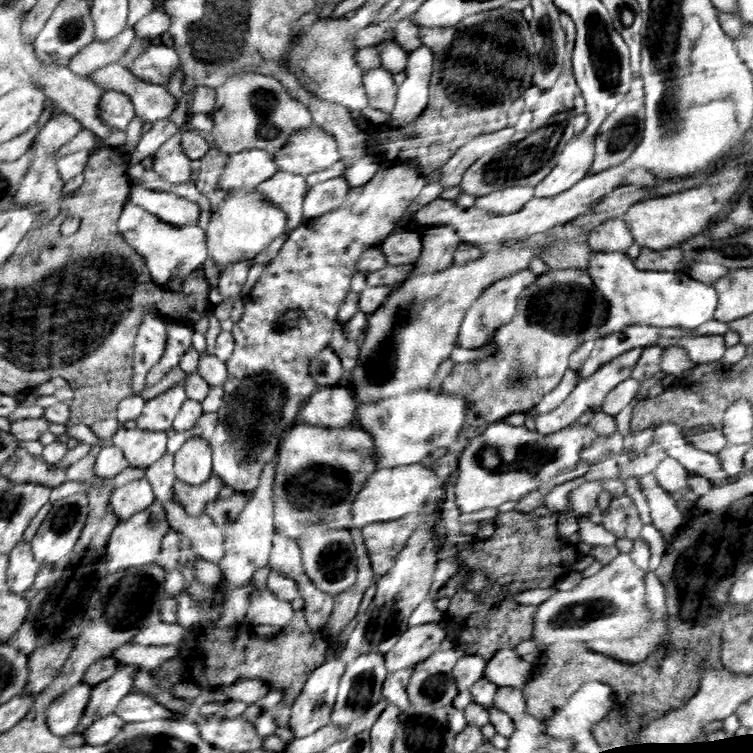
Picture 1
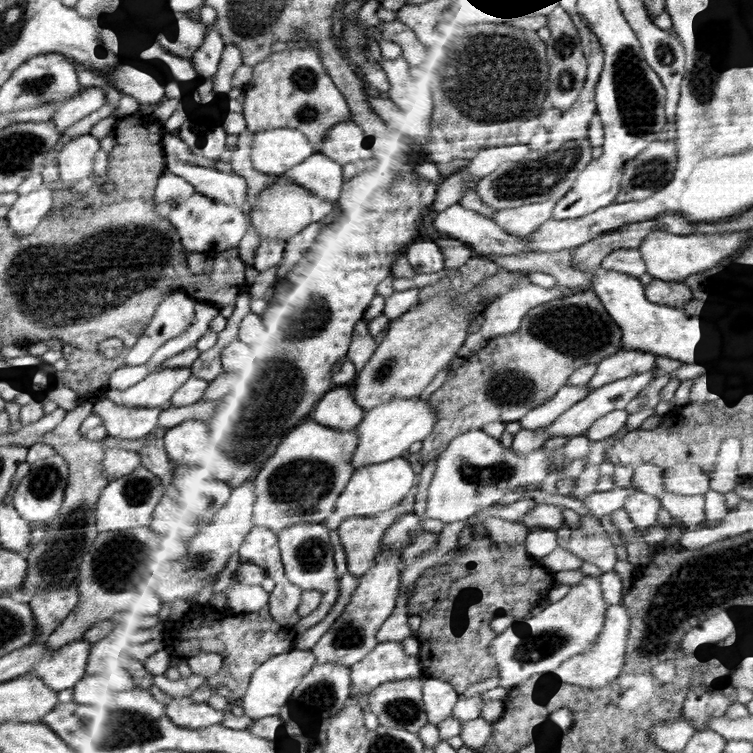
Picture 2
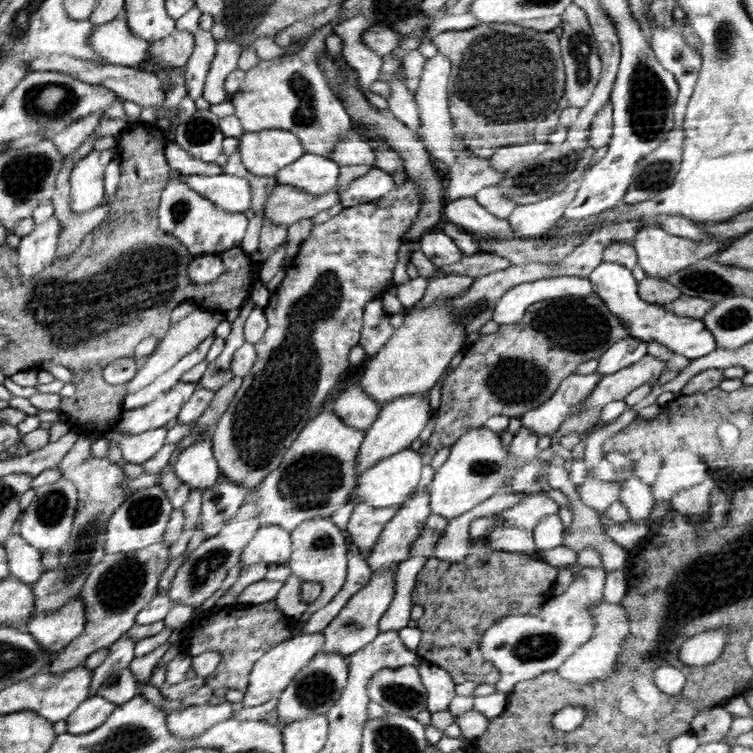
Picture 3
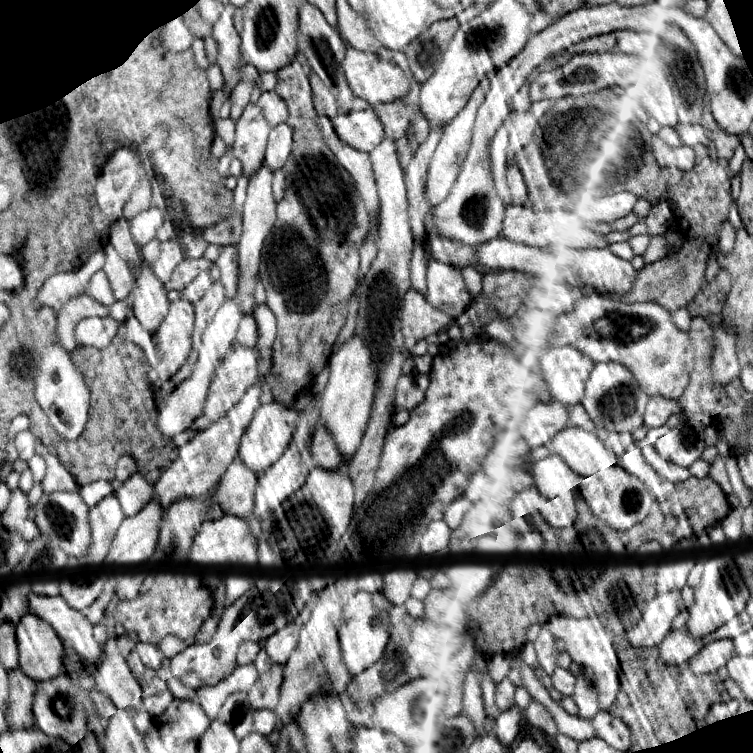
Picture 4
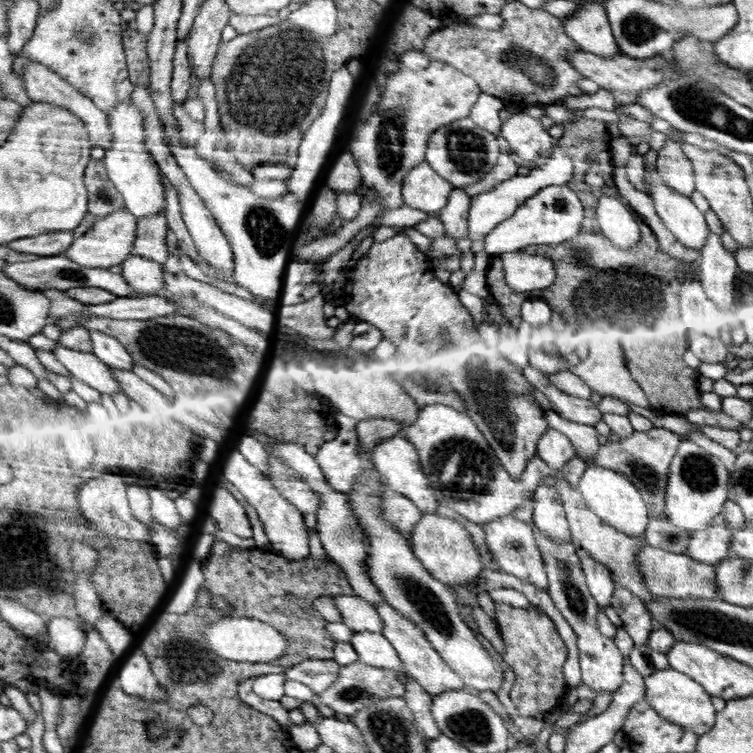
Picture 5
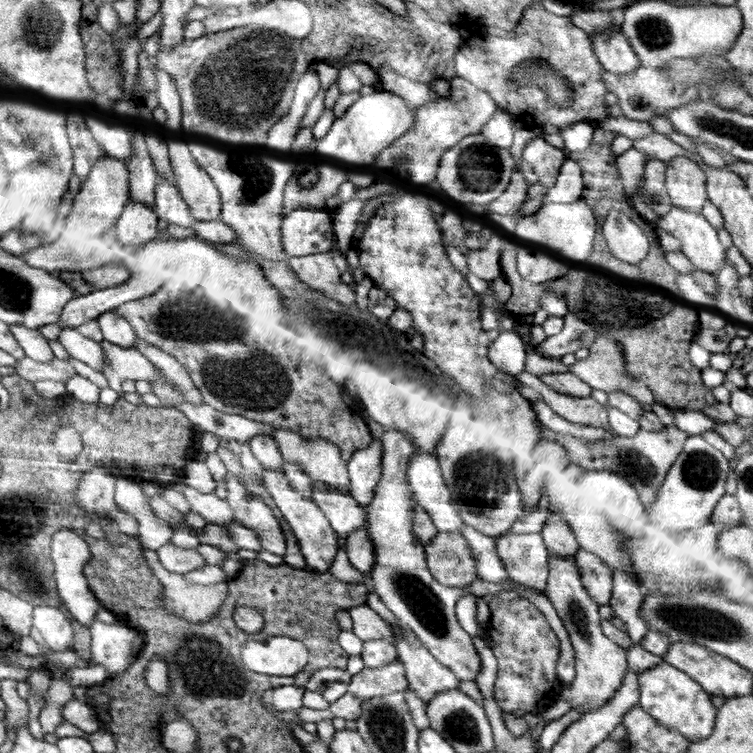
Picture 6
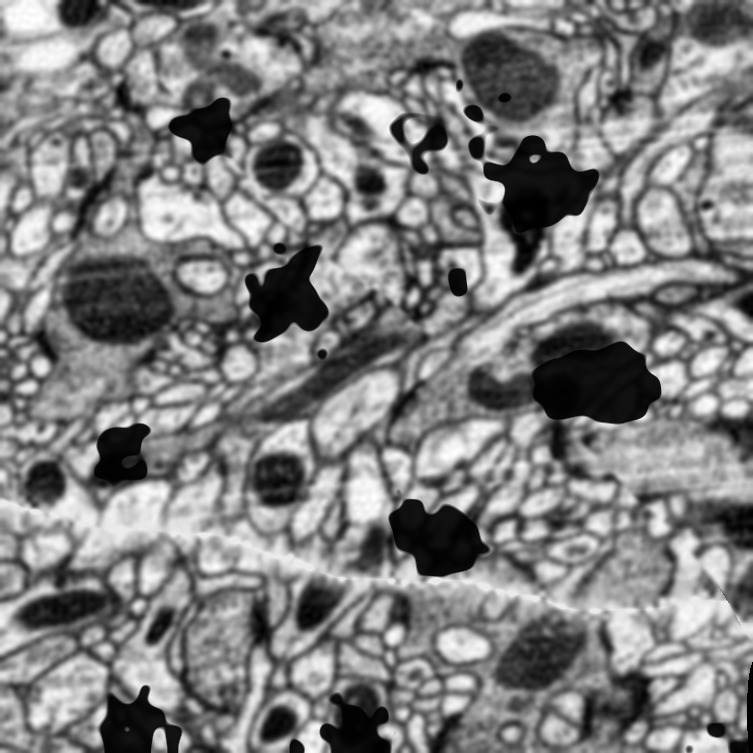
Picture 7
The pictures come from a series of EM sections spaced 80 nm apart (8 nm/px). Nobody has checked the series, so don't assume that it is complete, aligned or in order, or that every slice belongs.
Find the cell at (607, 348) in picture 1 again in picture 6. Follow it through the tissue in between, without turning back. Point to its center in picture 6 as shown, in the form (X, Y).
(116, 329)

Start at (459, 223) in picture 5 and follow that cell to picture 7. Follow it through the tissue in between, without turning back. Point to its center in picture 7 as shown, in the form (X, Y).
(285, 211)

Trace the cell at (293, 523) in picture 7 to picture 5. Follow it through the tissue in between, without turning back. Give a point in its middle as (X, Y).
(396, 460)

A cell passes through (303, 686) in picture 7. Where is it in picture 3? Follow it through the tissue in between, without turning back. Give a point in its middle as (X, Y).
(355, 626)

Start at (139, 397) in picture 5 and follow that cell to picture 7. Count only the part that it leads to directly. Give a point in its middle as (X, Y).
(668, 379)

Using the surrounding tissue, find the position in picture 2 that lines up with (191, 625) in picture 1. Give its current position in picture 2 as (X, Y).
(165, 599)

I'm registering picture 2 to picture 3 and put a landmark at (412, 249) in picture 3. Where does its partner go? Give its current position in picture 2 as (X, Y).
(401, 261)

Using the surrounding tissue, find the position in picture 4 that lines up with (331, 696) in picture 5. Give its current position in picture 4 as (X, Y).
(47, 501)

